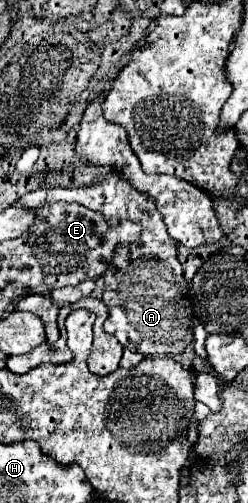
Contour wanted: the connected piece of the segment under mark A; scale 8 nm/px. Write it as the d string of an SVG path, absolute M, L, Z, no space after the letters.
M112 172L108 174L102 182L92 184L90 188L74 188L74 190L66 190L66 188L52 188L46 190L46 200L48 202L56 202L56 200L66 200L66 202L78 202L98 214L102 214L108 222L108 226L118 226L118 222L122 218L130 218L130 222L138 222L138 226L142 226L142 236L138 242L132 242L130 246L118 246L118 250L114 250L114 258L110 262L110 266L104 272L104 294L102 300L108 306L108 318L104 322L104 330L112 336L118 338L118 342L134 352L144 354L144 358L174 358L176 362L180 362L182 366L190 368L190 362L194 356L190 356L188 348L194 342L194 320L192 320L192 306L190 306L190 288L184 280L184 272L182 266L176 258L176 248L178 244L168 236L166 226L160 218L160 214L156 212L156 206L150 198L146 198L146 194L138 192L134 186L130 186L120 174Z

